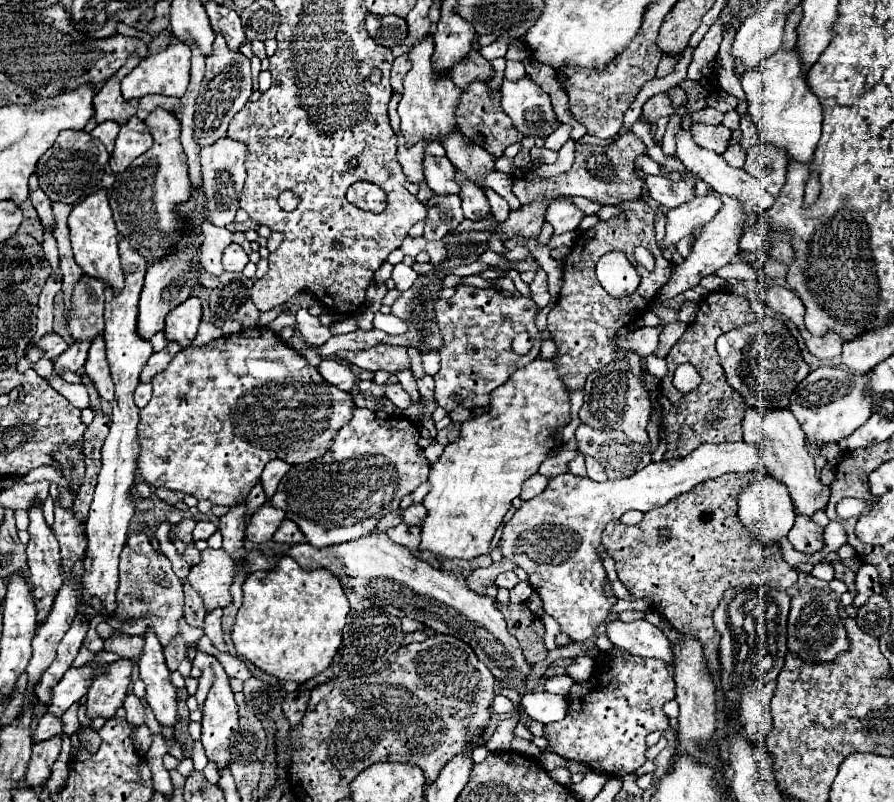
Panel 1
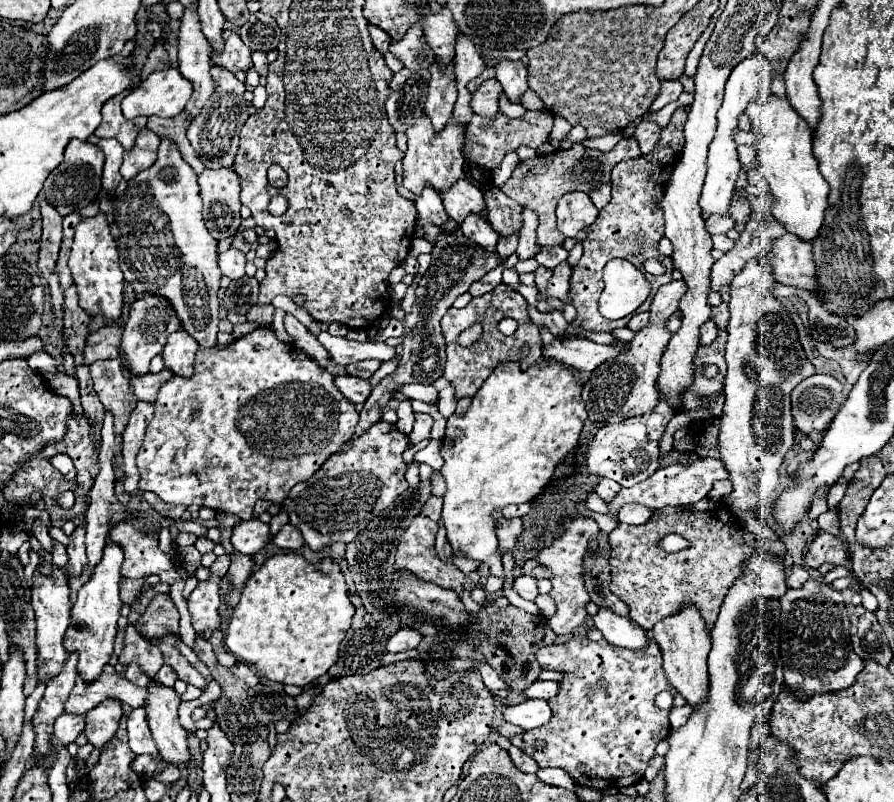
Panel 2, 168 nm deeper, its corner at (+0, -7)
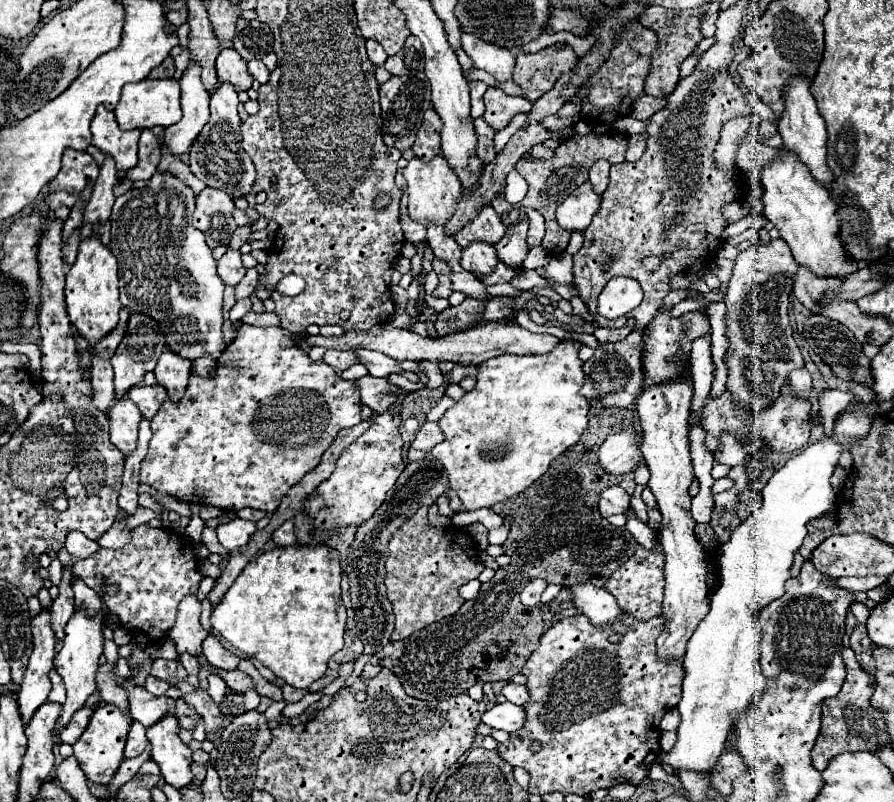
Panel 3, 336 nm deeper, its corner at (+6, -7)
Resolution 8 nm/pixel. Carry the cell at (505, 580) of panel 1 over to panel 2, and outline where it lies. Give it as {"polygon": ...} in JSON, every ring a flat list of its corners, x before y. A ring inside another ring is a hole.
{"polygon":[[520,576,514,580,514,590,524,598,524,600,534,600,538,596,538,586,536,578,530,576]]}

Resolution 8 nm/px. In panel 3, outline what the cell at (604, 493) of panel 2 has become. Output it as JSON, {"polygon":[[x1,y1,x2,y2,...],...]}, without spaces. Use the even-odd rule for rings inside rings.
{"polygon":[[608,486,600,494,598,510,604,518,608,518,612,514,622,514,628,504,630,504,630,496,622,486]]}

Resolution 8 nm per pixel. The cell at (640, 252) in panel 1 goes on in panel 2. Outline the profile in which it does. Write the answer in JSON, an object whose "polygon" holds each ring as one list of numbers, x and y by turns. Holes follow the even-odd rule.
{"polygon":[[672,280,660,286,652,300,650,322,630,342,618,342,618,340,610,342,614,346,620,346,620,354,596,366,596,370,592,370,582,390,582,400,586,404,586,412,592,422,612,424,612,422,622,422,626,418,654,410,654,406,658,404,656,378,660,374,660,358,662,358,662,352,666,350,666,342,672,336,666,328,666,322,678,310,678,302,684,292,686,292,684,280,678,280,678,282]]}

